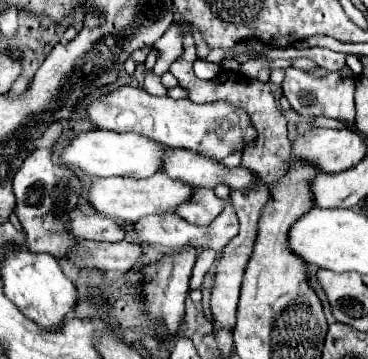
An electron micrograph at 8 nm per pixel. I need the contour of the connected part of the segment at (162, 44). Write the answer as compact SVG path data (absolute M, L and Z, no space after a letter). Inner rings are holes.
M167 30L153 48L159 51L159 60L156 61L153 74L161 76L163 72L169 70L171 64L179 58L179 54L183 54L183 38L177 30ZM179 38L179 40L177 40ZM181 50L181 52L179 52Z

